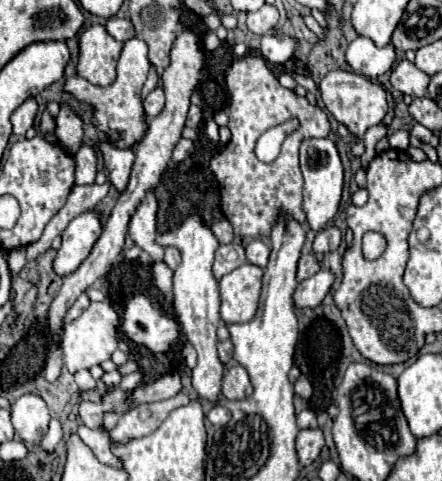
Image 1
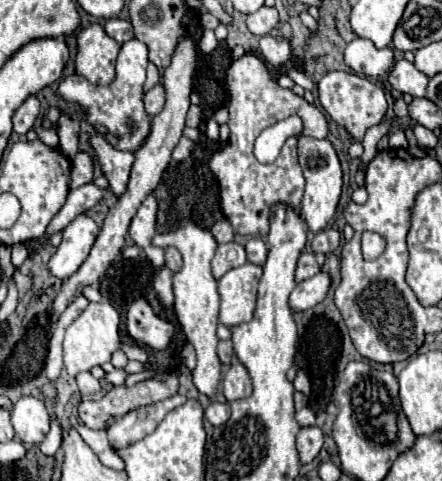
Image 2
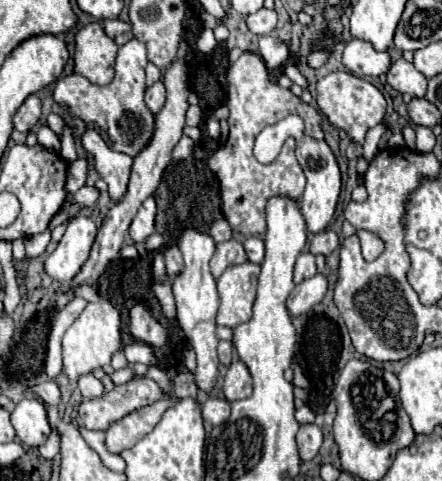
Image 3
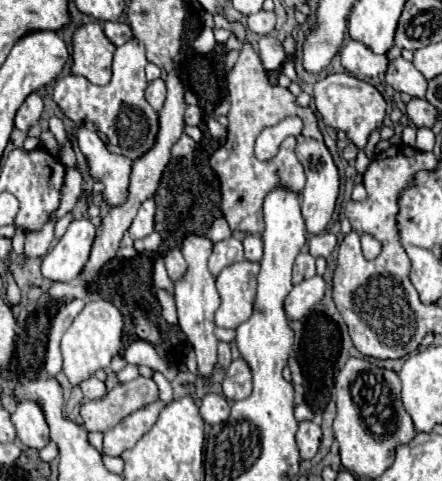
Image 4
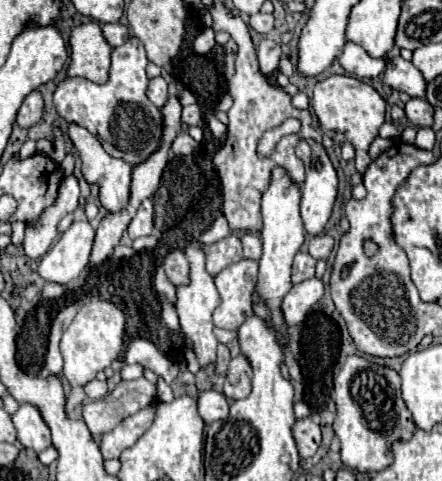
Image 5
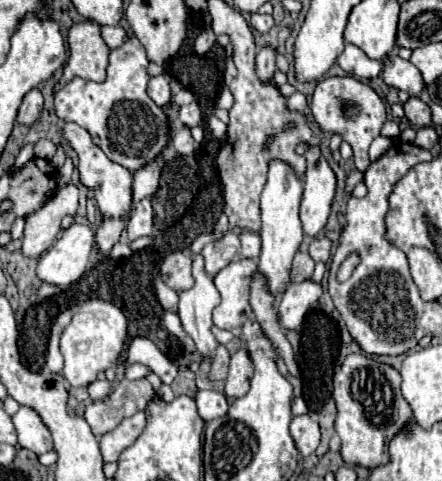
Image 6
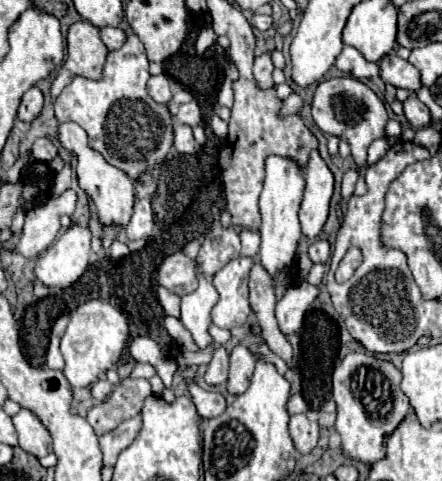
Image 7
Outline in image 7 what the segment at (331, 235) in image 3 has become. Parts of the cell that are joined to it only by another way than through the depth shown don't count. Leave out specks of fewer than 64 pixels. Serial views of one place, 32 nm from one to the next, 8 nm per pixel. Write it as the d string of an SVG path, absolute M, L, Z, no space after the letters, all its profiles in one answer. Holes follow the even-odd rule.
M316 238L308 248L308 256L312 262L326 262L330 258L330 242L326 238Z

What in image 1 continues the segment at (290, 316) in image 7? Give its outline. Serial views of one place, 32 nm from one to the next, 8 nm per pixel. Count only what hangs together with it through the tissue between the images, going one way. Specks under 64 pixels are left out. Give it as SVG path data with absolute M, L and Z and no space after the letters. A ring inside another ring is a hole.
M320 268L314 276L310 276L308 280L302 280L294 294L296 306L300 306L300 308L318 306L324 300L324 296L328 294L332 282L334 282L334 274L330 268Z

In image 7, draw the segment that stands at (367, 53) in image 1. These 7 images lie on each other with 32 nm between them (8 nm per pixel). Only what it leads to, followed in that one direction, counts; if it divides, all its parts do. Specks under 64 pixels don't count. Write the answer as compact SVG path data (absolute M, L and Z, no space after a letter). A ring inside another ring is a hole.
M344 46L344 50L336 58L336 68L340 68L344 74L358 78L358 80L374 78L380 74L378 62L364 60L364 56L360 56L360 52L356 52L356 48L352 46Z

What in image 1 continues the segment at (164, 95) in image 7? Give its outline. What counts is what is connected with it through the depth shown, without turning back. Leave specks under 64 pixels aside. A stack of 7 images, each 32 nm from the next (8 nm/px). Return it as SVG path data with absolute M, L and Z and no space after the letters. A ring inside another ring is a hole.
M156 88L148 94L148 98L144 100L144 110L150 116L158 116L164 110L164 90L162 88Z

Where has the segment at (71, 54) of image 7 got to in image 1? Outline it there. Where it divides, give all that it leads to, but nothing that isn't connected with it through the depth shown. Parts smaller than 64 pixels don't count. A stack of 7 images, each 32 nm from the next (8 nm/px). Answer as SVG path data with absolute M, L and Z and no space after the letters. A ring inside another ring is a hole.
M92 26L80 36L78 74L96 86L108 86L116 78L116 60L120 58L120 44L108 36L104 26Z

